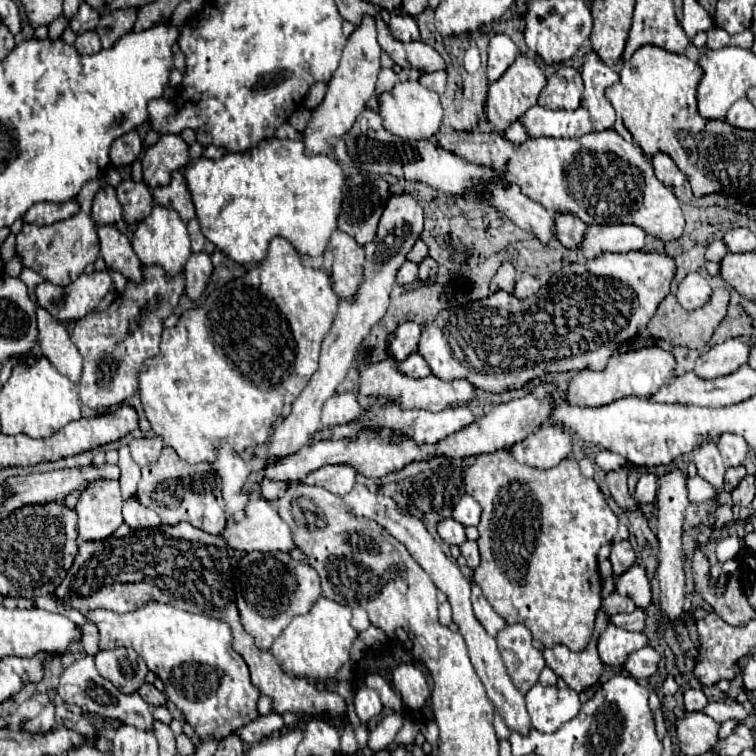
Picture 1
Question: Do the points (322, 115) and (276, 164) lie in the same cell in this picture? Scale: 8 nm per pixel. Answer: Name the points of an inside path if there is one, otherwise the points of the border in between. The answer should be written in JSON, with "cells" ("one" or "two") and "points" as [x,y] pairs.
{"cells":"two","points":[[303,141],[304,151],[306,152],[306,155],[332,155]]}

